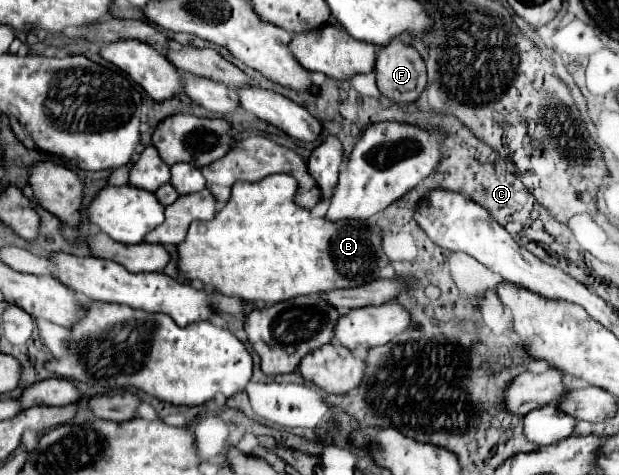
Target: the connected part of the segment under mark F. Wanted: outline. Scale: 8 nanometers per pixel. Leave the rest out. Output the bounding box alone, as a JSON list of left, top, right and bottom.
[375,38,427,104]

